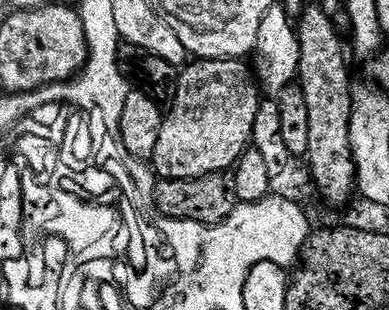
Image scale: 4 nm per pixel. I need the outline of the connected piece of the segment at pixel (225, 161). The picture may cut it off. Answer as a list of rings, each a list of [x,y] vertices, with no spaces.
[[[202,59],[192,61],[180,71],[180,80],[178,81],[178,93],[172,99],[167,108],[162,133],[158,133],[158,149],[154,149],[150,160],[151,166],[156,166],[157,176],[160,179],[193,179],[202,177],[206,173],[218,173],[219,171],[232,171],[236,162],[244,156],[245,151],[249,150],[252,143],[252,134],[254,133],[254,119],[258,114],[260,102],[262,100],[262,91],[254,78],[254,71],[251,66],[247,67],[247,62],[238,59]]]

